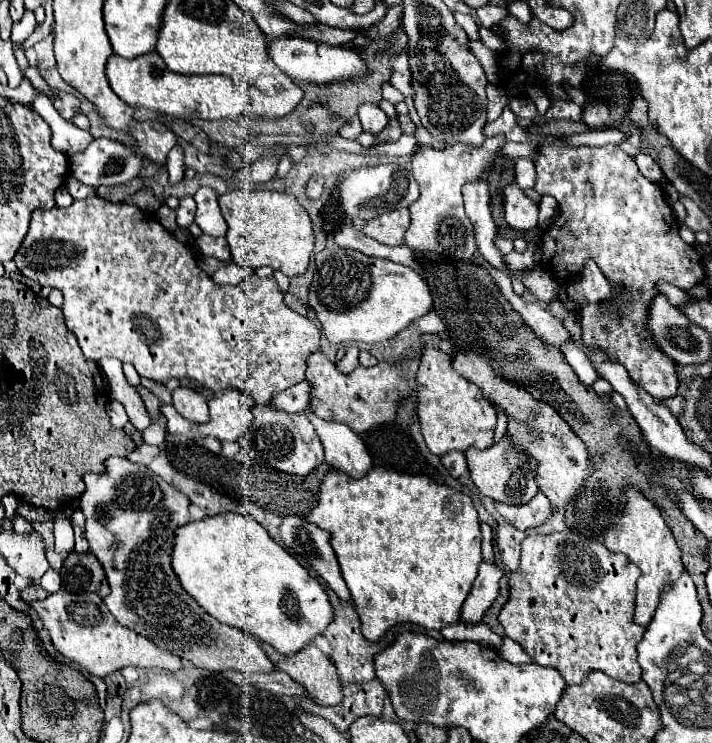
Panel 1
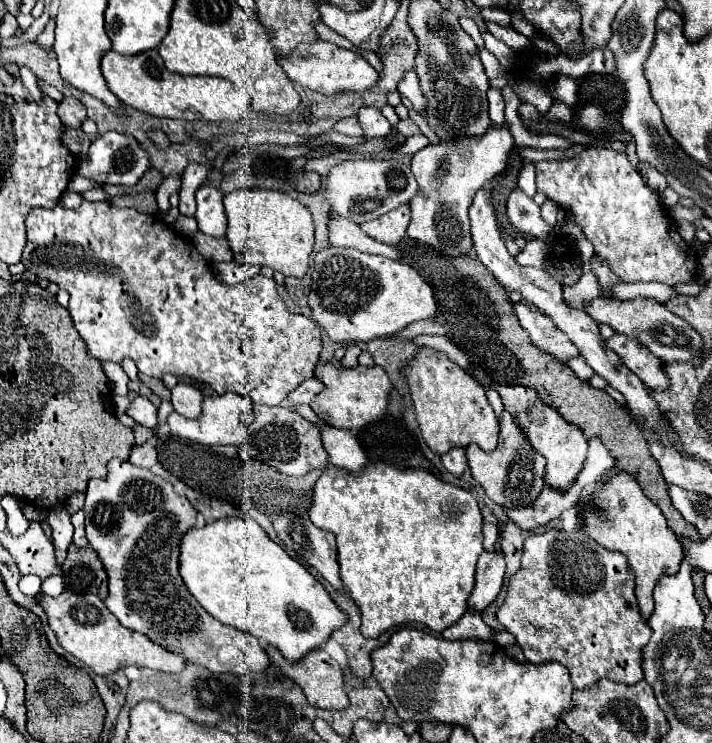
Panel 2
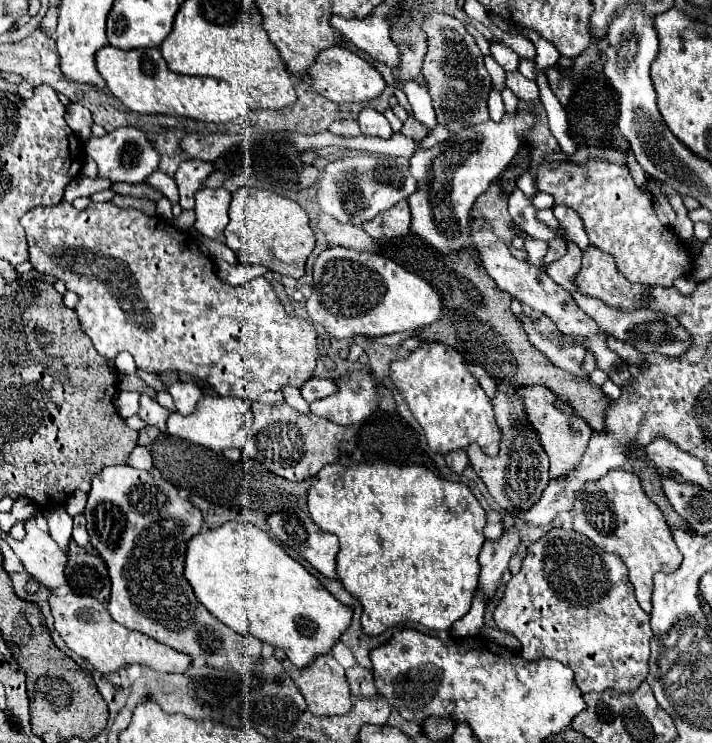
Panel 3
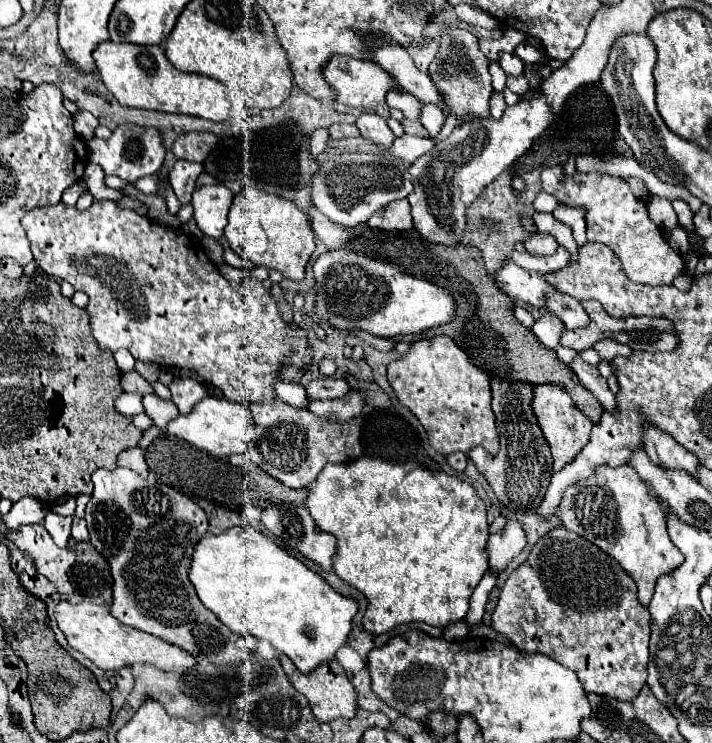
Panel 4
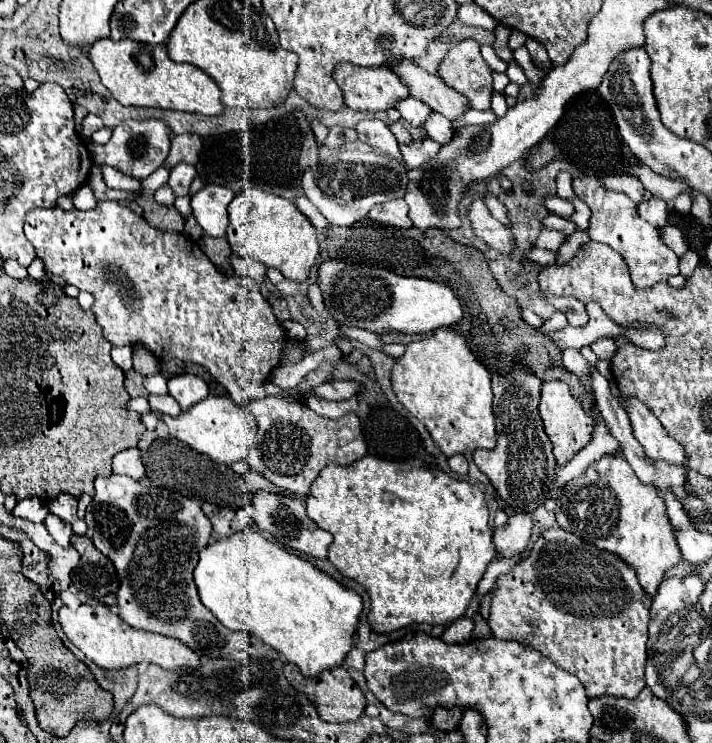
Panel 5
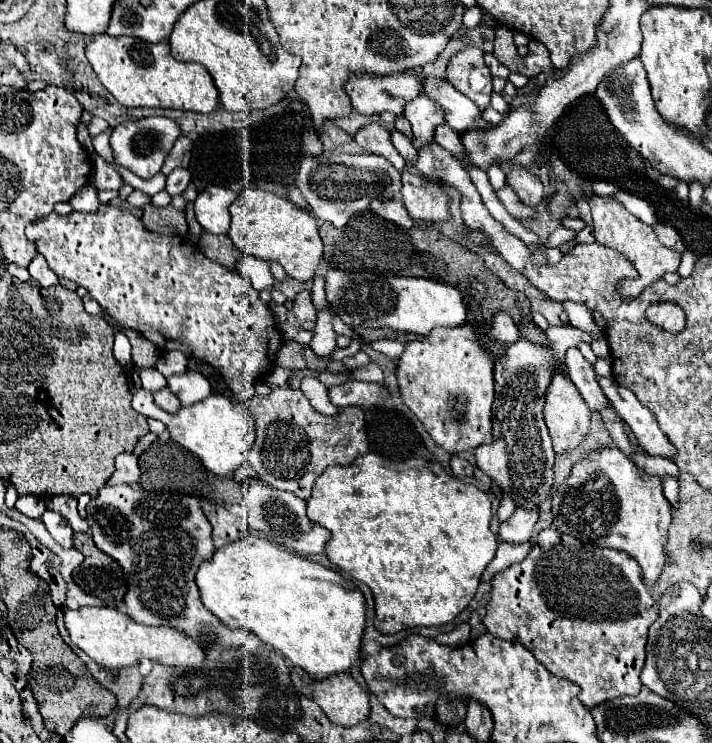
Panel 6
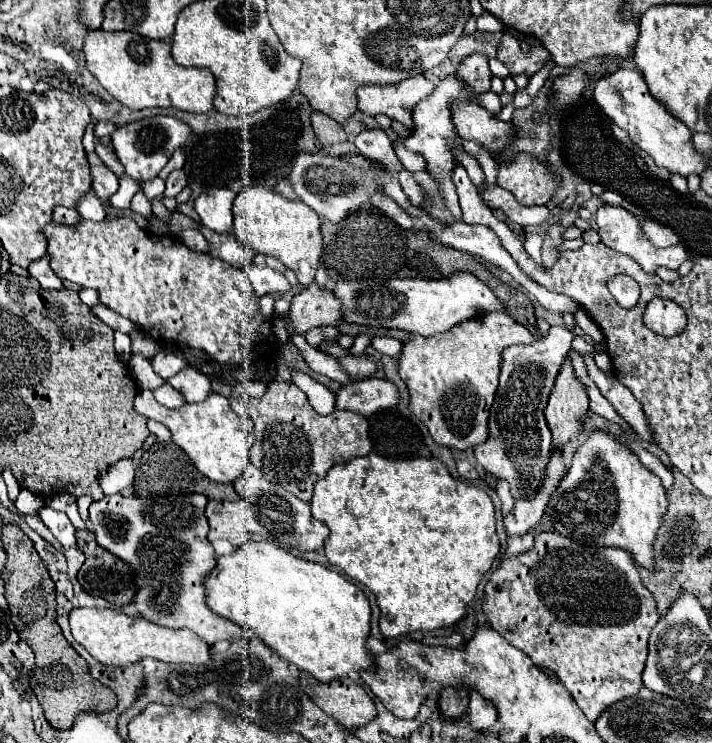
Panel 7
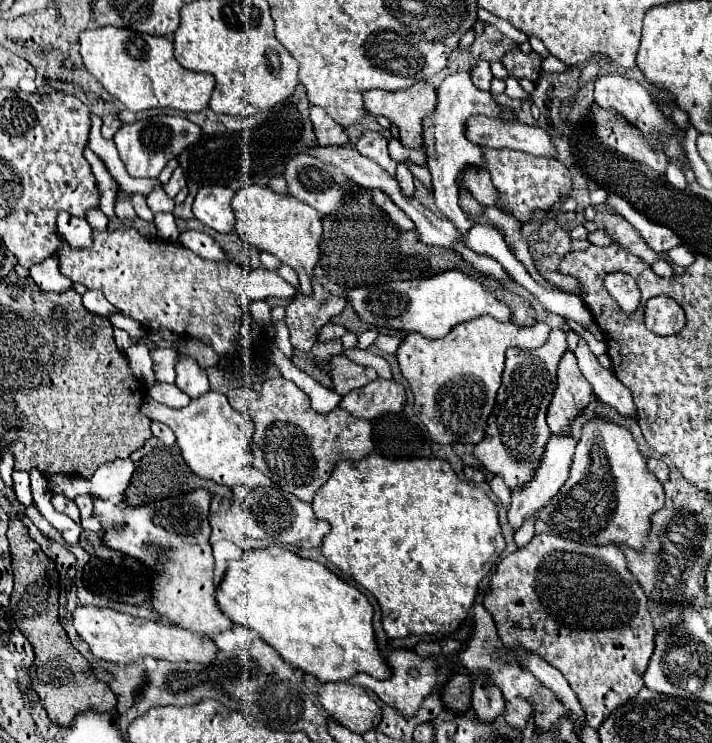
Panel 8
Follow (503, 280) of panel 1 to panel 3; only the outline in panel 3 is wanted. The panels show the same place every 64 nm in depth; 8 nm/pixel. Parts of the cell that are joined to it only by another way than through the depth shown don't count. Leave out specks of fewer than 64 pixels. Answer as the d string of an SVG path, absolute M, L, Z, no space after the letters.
M524 316L524 330L528 332L532 344L534 344L540 352L544 352L544 354L552 360L552 364L556 364L558 368L564 368L564 370L580 376L582 380L590 382L590 374L584 372L584 368L582 368L582 360L584 360L584 352L586 352L586 350L584 350L582 346L562 346L562 340L560 340L560 338L556 340L556 344L554 344L554 342L548 342L548 340L542 340L542 338L534 332L532 322L534 322L534 318Z

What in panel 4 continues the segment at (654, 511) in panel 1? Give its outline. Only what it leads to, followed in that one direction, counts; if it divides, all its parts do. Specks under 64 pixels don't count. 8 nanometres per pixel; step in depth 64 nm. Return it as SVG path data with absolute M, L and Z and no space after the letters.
M602 464L590 478L568 486L558 506L558 516L566 530L590 540L626 568L638 586L642 604L650 602L656 580L684 562L682 552L668 536L662 504L628 464L614 468Z

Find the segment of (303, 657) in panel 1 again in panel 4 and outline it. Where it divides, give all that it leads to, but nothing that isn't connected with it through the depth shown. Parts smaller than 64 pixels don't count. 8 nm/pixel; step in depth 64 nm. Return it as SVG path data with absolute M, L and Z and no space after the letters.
M286 656L280 658L282 662L282 668L290 680L290 684L308 698L310 706L312 706L312 712L314 716L320 720L320 722L330 722L330 720L336 720L336 718L346 718L350 720L352 716L356 716L356 710L358 710L358 692L356 688L350 684L344 668L338 664L338 662L332 662L332 664L324 664L324 668L316 668L316 672L310 672L308 676L304 676Z

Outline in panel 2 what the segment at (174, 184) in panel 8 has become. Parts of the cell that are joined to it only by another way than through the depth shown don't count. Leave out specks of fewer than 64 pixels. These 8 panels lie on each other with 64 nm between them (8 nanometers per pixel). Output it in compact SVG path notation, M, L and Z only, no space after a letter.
M190 162L186 166L186 170L182 172L180 180L180 214L186 214L186 216L192 216L196 212L196 200L194 200L194 194L196 190L202 186L202 182L208 178L208 174L212 172L210 166L206 164L198 164L198 162Z

